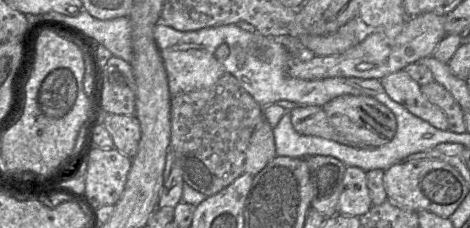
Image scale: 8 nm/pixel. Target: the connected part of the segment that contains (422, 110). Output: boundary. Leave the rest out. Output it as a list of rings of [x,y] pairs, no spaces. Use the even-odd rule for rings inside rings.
[[[404,70],[386,75],[380,79],[380,83],[388,96],[410,113],[437,129],[449,130],[444,112],[424,97],[421,86]]]

